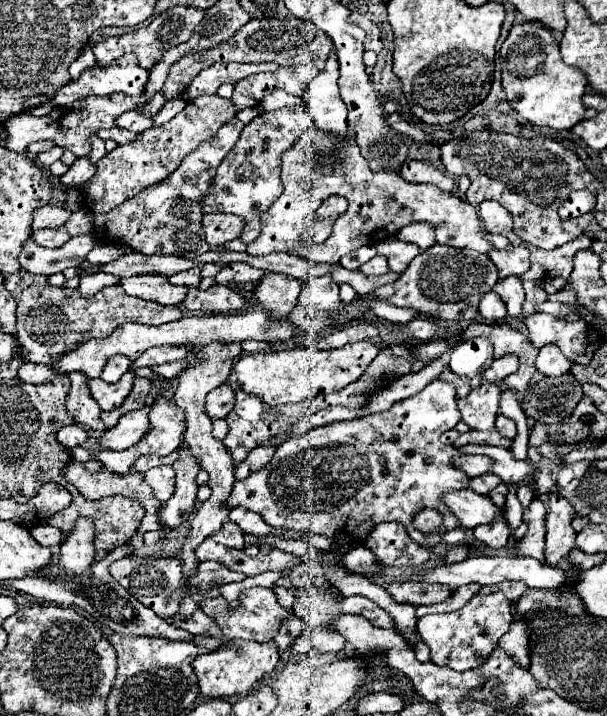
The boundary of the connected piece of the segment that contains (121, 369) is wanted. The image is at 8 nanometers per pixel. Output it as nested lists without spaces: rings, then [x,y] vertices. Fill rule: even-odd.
[[[115,356],[115,358],[109,358],[103,372],[101,372],[101,380],[109,382],[109,384],[115,384],[131,366],[131,360],[127,356]]]

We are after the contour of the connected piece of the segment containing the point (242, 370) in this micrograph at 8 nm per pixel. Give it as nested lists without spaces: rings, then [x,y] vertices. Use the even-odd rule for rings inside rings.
[[[355,342],[337,350],[319,350],[317,346],[303,346],[281,352],[243,354],[235,362],[235,372],[241,388],[247,394],[261,398],[265,404],[297,404],[319,394],[329,394],[359,380],[371,360],[381,352],[373,342]]]

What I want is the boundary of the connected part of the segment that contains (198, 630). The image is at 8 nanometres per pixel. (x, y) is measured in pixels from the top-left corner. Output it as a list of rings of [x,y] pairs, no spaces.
[[[195,610],[195,614],[191,618],[187,618],[187,620],[181,620],[181,618],[173,616],[173,618],[167,618],[167,622],[181,628],[181,630],[191,632],[191,634],[209,634],[213,638],[221,636],[219,626],[207,614],[203,614],[201,610]]]

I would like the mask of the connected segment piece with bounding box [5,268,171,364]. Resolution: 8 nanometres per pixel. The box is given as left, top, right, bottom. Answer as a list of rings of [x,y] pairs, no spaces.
[[[21,268],[5,276],[5,288],[17,302],[17,342],[21,346],[23,358],[29,362],[51,364],[55,358],[59,358],[59,354],[75,350],[75,346],[79,346],[79,342],[85,338],[109,336],[125,322],[141,322],[149,326],[171,322],[171,316],[163,316],[163,306],[127,296],[121,286],[109,286],[91,298],[83,298],[79,290],[51,286],[45,276],[37,276]]]

